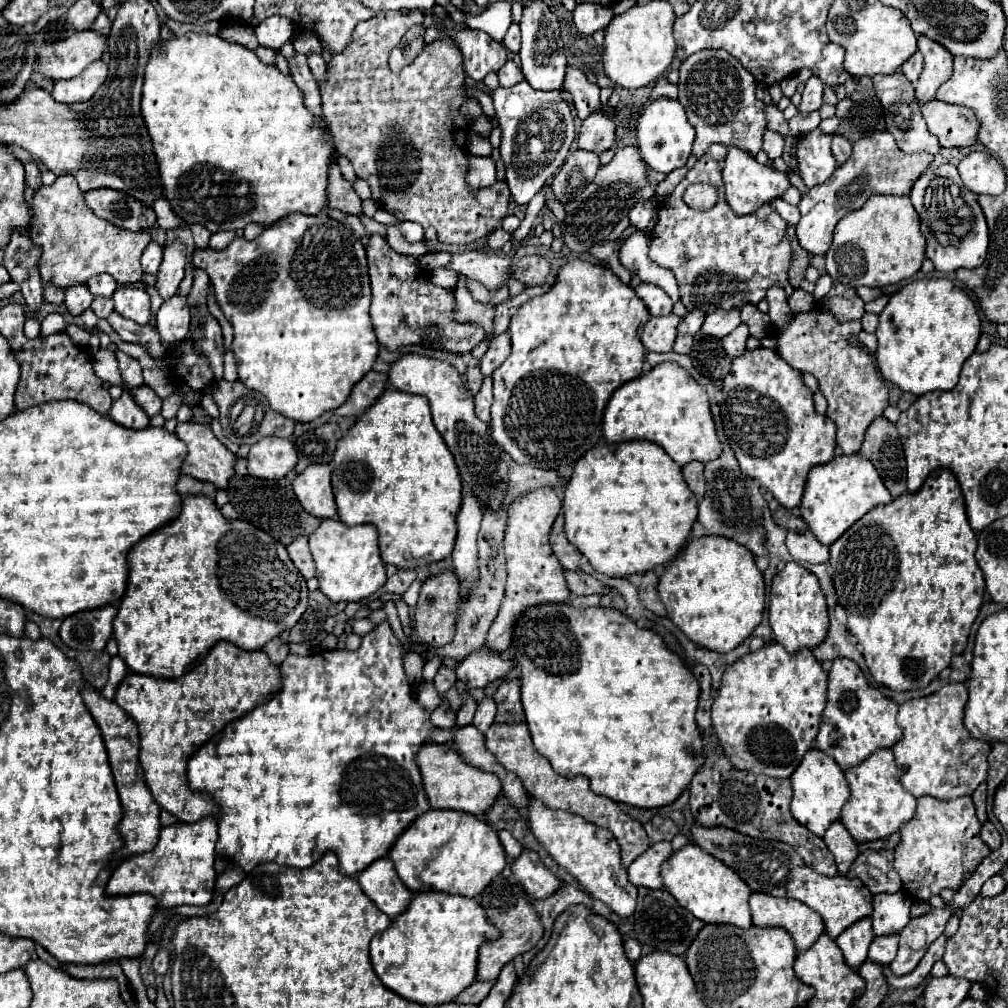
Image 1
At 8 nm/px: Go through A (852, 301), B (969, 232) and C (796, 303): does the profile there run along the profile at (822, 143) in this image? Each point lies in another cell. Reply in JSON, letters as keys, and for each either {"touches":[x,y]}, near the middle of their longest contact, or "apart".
{"A":"apart","B":"apart","C":"apart"}

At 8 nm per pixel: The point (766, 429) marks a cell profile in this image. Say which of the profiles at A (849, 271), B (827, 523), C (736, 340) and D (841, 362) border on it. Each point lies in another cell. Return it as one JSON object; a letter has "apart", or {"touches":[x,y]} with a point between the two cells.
{"A":"apart","B":{"touches":[807,476]},"C":{"touches":[739,355]},"D":{"touches":[787,362]}}

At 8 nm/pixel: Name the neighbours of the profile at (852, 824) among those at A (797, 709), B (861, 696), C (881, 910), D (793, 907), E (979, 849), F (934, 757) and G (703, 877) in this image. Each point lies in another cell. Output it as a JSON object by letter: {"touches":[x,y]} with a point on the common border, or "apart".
{"A":"apart","B":{"touches":[867,756]},"C":"apart","D":"apart","E":{"touches":[911,818]},"F":{"touches":[898,777]},"G":"apart"}

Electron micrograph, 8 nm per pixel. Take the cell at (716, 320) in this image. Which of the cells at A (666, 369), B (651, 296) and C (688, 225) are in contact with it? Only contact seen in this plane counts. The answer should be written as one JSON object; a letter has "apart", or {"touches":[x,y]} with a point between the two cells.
{"A":"apart","B":"apart","C":{"touches":[723,308]}}

